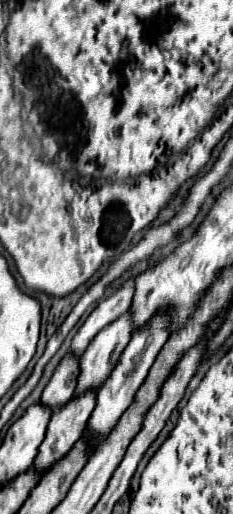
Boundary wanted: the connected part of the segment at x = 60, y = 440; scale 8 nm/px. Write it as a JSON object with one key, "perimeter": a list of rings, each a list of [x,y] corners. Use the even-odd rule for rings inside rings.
{"perimeter":[[[78,396],[78,400],[70,400],[66,408],[60,408],[58,412],[52,414],[46,438],[34,460],[36,470],[46,472],[84,434],[86,420],[94,410],[94,400],[96,396]]]}

